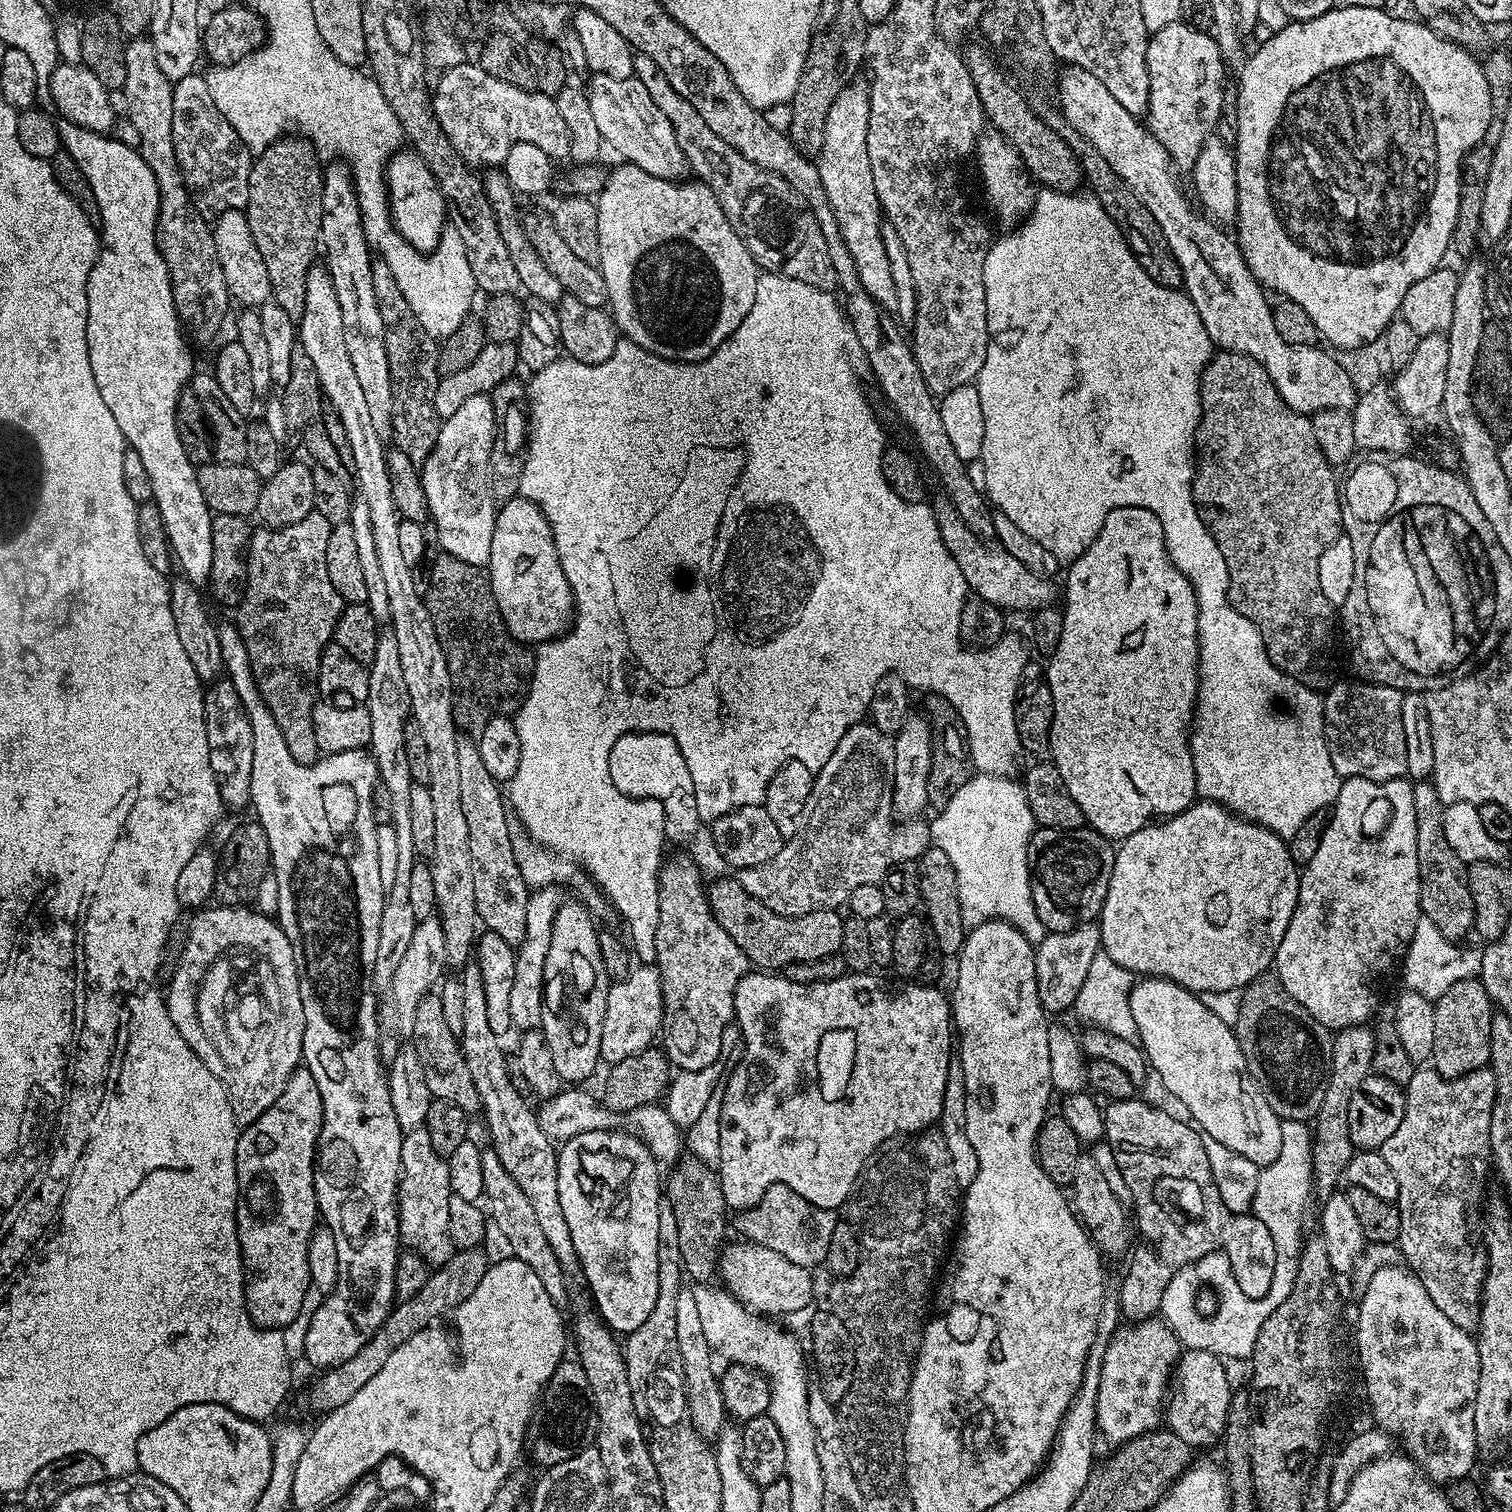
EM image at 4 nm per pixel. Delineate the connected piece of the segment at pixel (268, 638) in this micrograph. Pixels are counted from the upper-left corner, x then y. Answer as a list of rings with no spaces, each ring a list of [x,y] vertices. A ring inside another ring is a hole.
[[[313,510],[310,514],[306,514],[306,518],[302,518],[302,522],[294,522],[294,526],[282,526],[281,528],[265,528],[257,527],[252,533],[252,538],[248,542],[246,549],[246,567],[248,569],[248,581],[244,583],[244,597],[239,608],[234,612],[234,623],[240,632],[242,642],[246,642],[246,654],[250,654],[250,666],[254,674],[254,682],[258,686],[258,694],[262,696],[262,702],[270,710],[270,714],[274,714],[274,722],[278,722],[278,730],[282,730],[282,742],[286,742],[286,750],[290,750],[290,758],[294,758],[294,762],[299,764],[315,764],[321,759],[322,753],[318,746],[318,738],[314,738],[314,726],[312,725],[312,711],[318,702],[318,662],[322,658],[322,650],[332,640],[334,634],[334,626],[338,622],[338,618],[342,614],[345,603],[338,594],[338,590],[334,590],[333,584],[330,582],[330,574],[326,574],[326,546],[330,542],[330,530],[333,524],[326,518],[322,518],[322,514]]]

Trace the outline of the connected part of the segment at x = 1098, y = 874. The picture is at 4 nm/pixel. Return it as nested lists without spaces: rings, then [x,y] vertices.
[[[1087,826],[1069,832],[1037,827],[1028,843],[1028,881],[1044,929],[1069,932],[1099,917],[1115,857],[1116,848],[1109,840]]]

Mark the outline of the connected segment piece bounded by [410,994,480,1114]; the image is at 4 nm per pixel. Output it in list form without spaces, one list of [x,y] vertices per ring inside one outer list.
[[[429,994],[418,1002],[410,1039],[412,1039],[411,1047],[416,1049],[418,1058],[422,1062],[422,1070],[426,1074],[426,1086],[430,1086],[432,1097],[450,1102],[469,1114],[479,1113],[478,1089],[474,1086],[474,1078],[466,1066],[466,1058],[460,1049],[457,1033],[450,1031],[446,1017],[442,1014],[439,995]]]

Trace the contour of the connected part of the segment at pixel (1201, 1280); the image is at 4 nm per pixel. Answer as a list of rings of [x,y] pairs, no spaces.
[[[1217,1250],[1206,1254],[1202,1259],[1195,1260],[1182,1270],[1178,1270],[1174,1278],[1170,1278],[1164,1291],[1163,1319],[1181,1341],[1198,1339],[1200,1331],[1204,1328],[1205,1317],[1196,1311],[1196,1298],[1207,1288],[1211,1289],[1216,1298],[1216,1310],[1210,1316],[1211,1351],[1229,1361],[1230,1359],[1247,1361],[1258,1342],[1262,1324],[1266,1322],[1264,1304],[1252,1304],[1254,1298],[1246,1298],[1246,1294],[1242,1294],[1242,1286],[1238,1286],[1236,1281],[1233,1261],[1223,1251]]]

